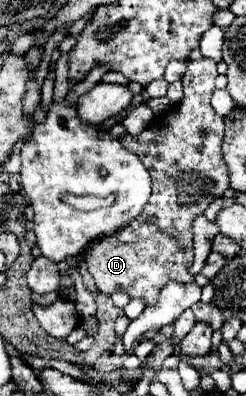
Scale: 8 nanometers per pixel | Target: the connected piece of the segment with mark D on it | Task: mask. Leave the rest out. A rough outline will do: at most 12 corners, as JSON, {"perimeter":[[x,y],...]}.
{"perimeter":[[214,60],[122,146],[152,178],[144,212],[94,240],[104,294],[152,304],[194,280],[192,222],[228,188]]}

